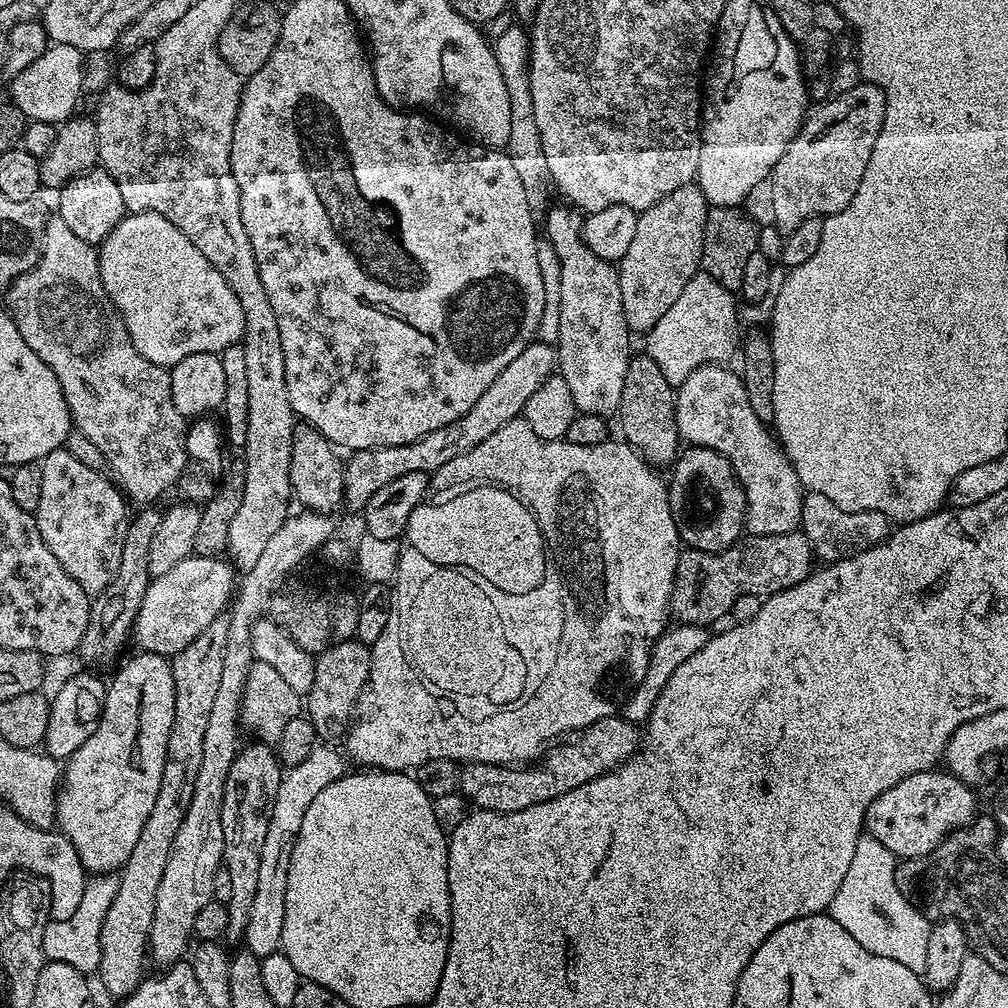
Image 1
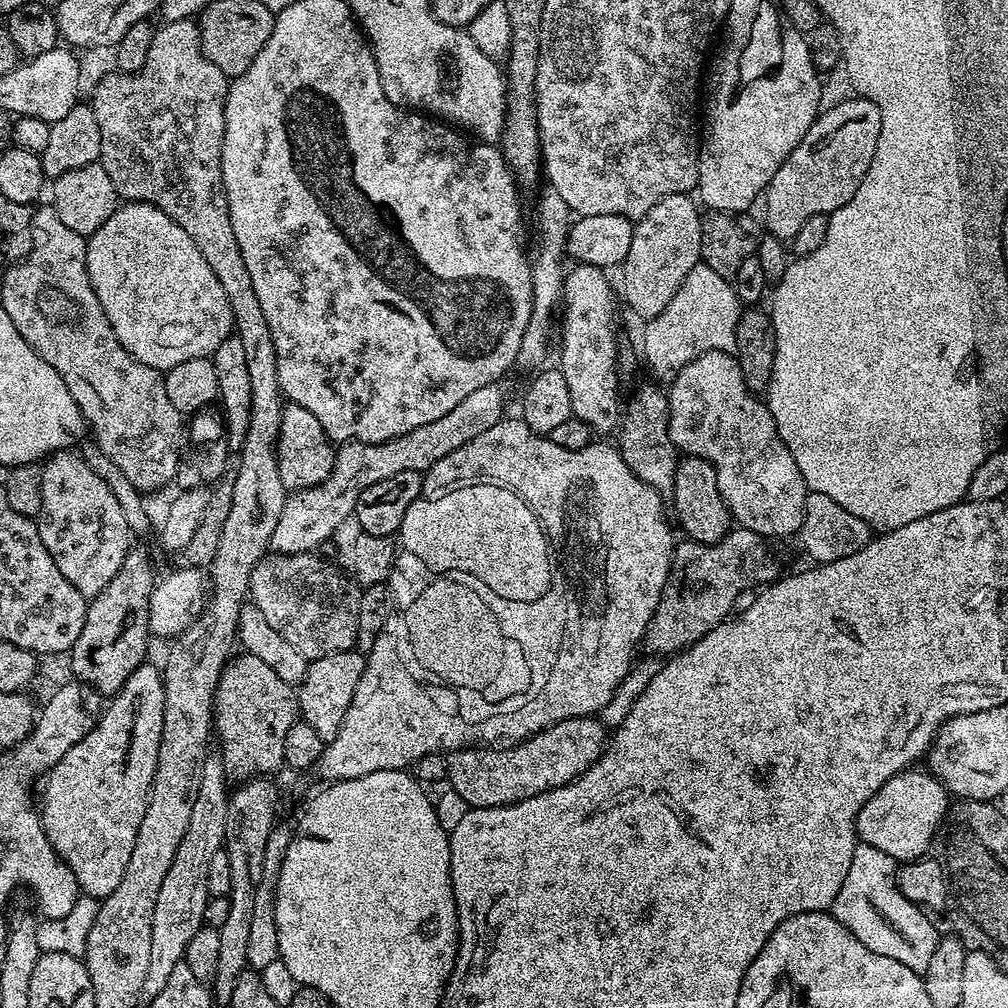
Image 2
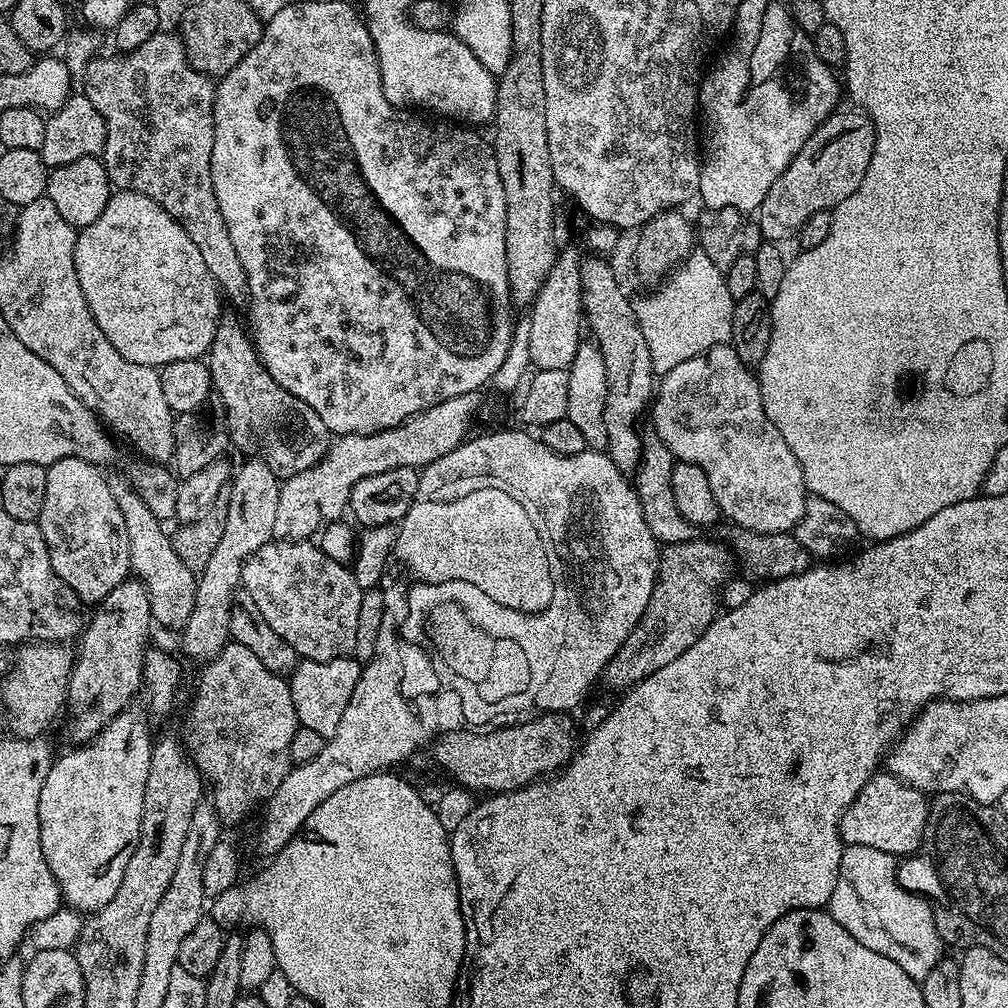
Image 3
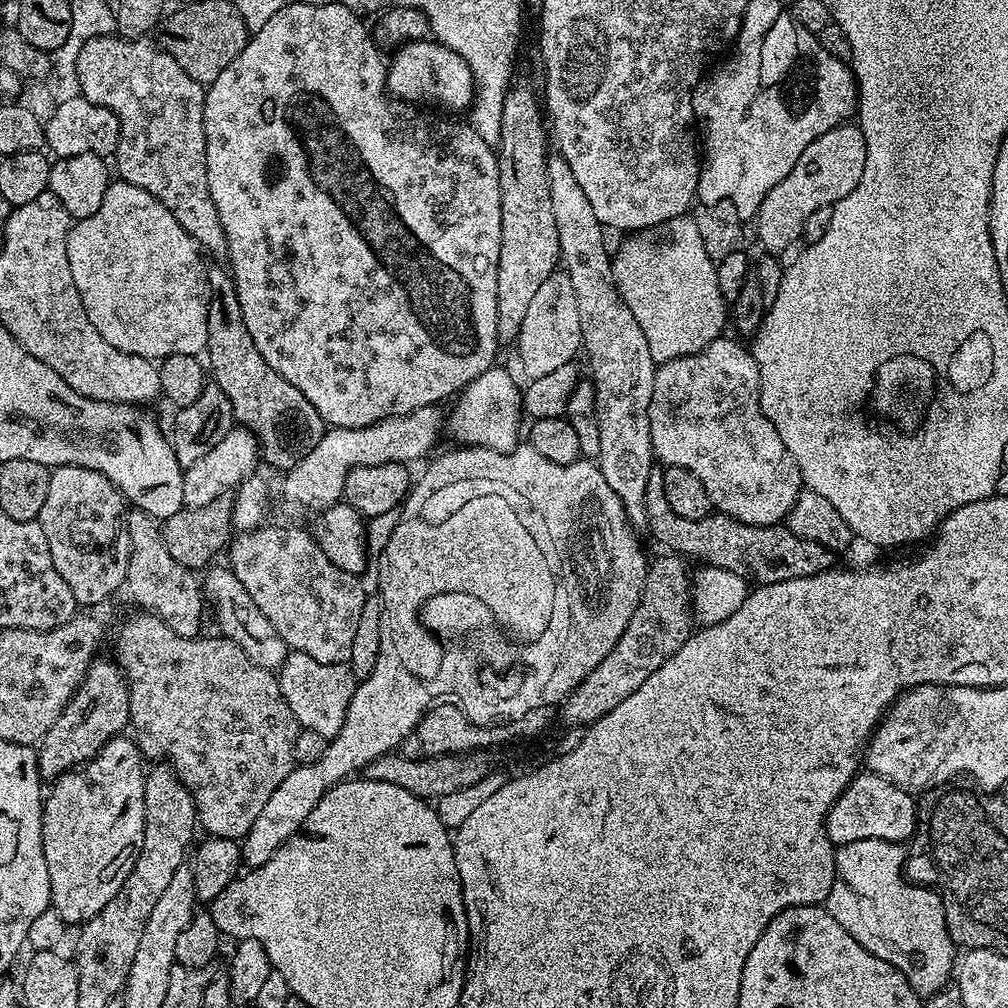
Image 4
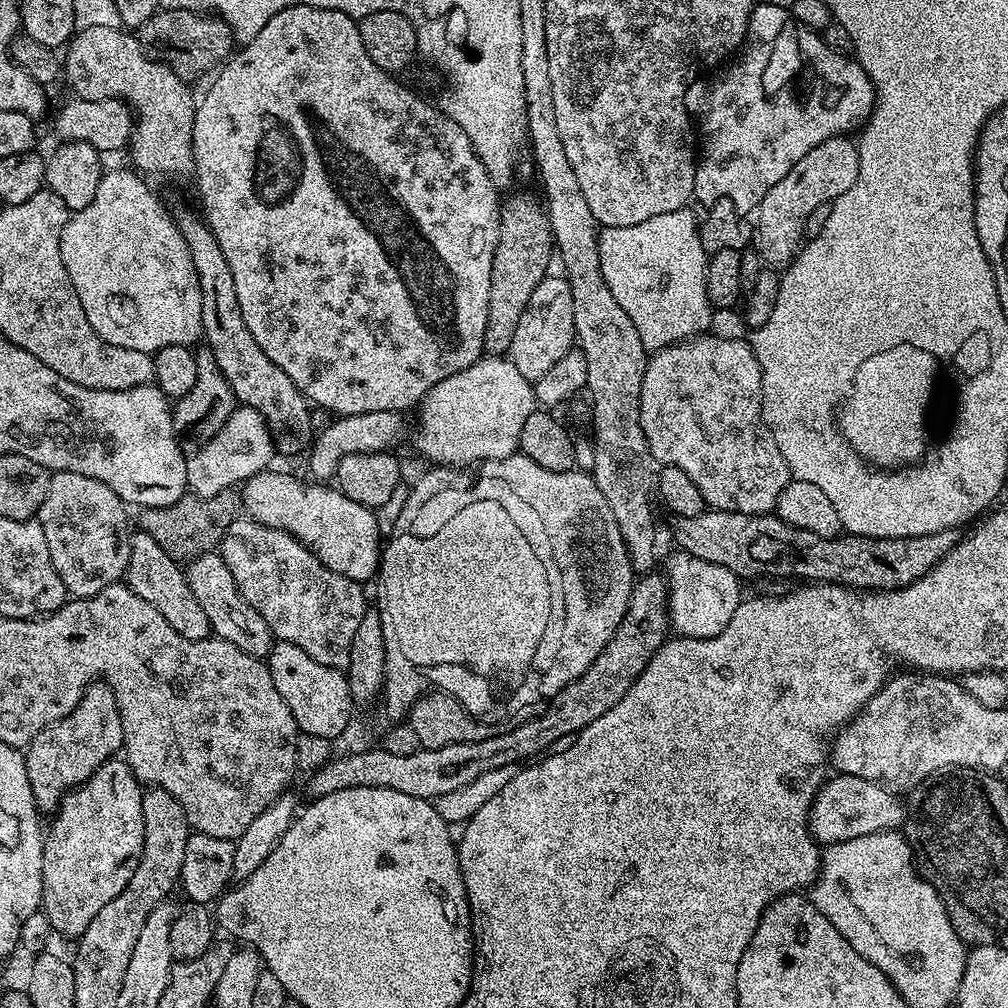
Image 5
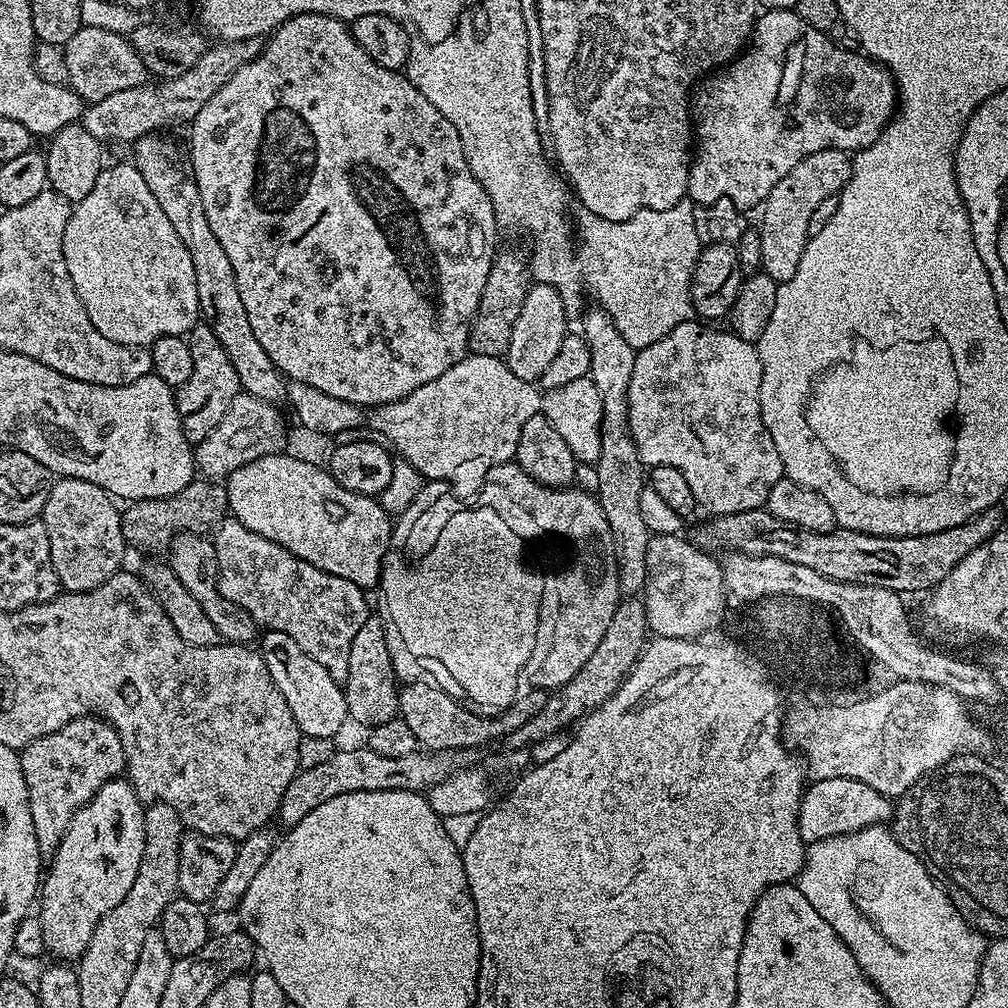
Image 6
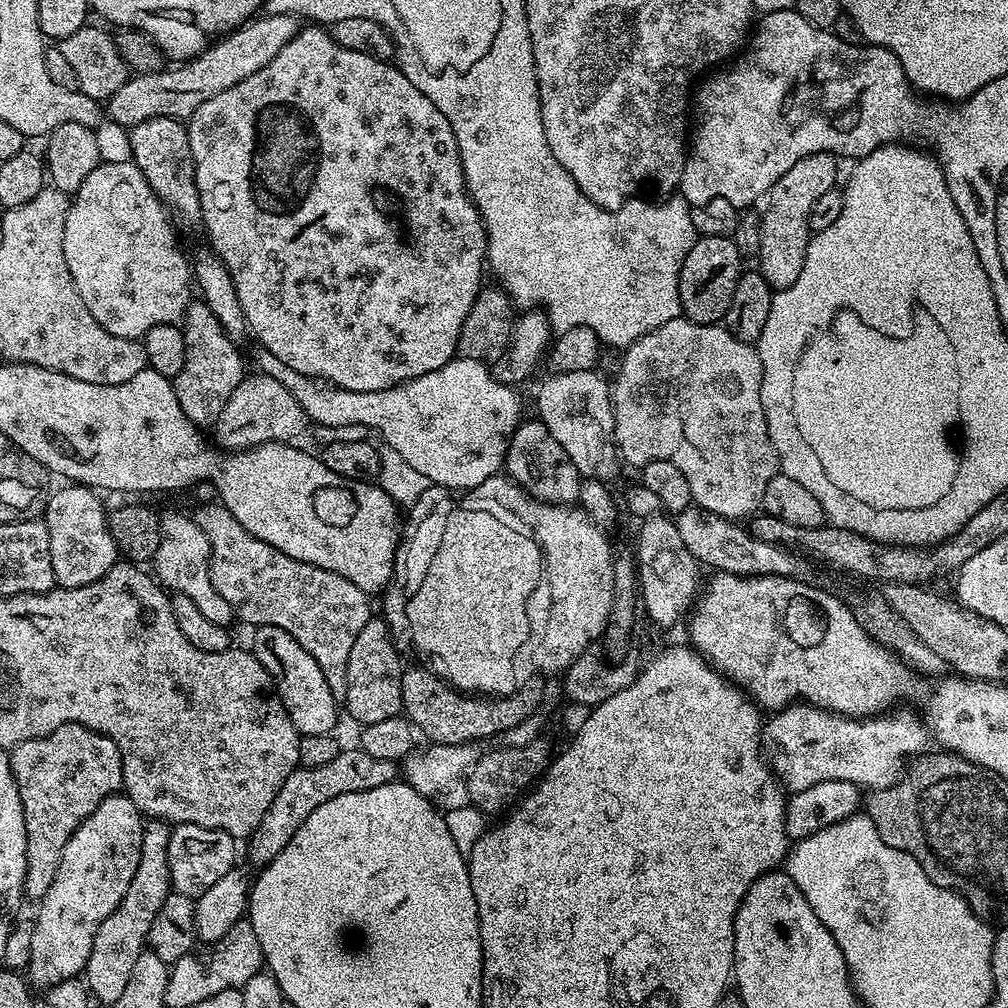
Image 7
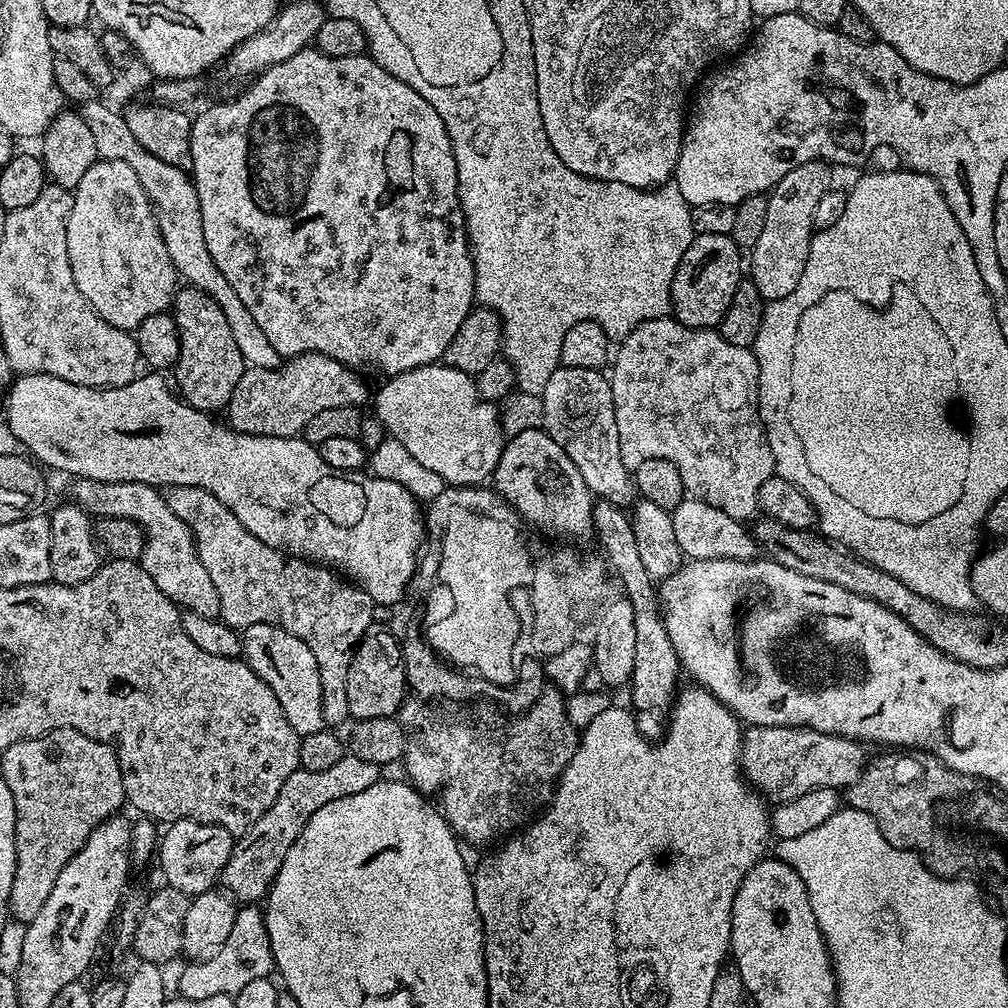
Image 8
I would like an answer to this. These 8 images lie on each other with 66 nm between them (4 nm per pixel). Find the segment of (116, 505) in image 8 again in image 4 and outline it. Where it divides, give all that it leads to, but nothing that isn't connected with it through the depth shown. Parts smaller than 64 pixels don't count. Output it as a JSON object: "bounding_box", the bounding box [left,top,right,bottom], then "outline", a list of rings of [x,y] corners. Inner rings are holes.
{"bounding_box":[202,566,290,670],"outline":[[[227,566],[216,567],[209,567],[203,573],[202,591],[211,611],[212,608],[216,611],[216,624],[220,627],[217,628],[219,635],[223,636],[225,640],[242,646],[242,650],[248,655],[250,662],[258,662],[258,666],[263,668],[279,670],[290,651],[288,643],[282,638],[282,634],[278,634],[278,630],[274,630],[274,626],[268,621],[266,614],[262,614],[262,610],[258,610],[254,598],[250,598],[250,594],[246,594],[246,586],[242,586],[242,582],[238,582],[232,569]]]}

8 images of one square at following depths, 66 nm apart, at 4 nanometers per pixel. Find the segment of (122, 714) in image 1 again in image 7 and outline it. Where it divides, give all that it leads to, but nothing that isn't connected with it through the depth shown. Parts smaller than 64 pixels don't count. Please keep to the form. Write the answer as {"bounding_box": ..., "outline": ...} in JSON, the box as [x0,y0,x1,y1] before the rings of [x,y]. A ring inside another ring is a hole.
{"bounding_box":[26,794,144,990],"outline":[[[117,794],[106,797],[98,810],[94,810],[94,814],[90,814],[90,818],[86,818],[78,830],[74,830],[70,842],[66,842],[62,862],[58,862],[58,874],[54,874],[50,890],[46,890],[44,897],[38,901],[37,908],[40,909],[36,912],[36,924],[31,925],[30,962],[26,965],[26,976],[37,989],[47,990],[53,984],[77,979],[83,973],[94,946],[94,934],[98,934],[98,926],[102,926],[102,922],[110,918],[114,906],[122,902],[122,894],[126,894],[130,878],[134,878],[134,870],[138,870],[144,825],[142,813],[136,809],[130,797]]]}

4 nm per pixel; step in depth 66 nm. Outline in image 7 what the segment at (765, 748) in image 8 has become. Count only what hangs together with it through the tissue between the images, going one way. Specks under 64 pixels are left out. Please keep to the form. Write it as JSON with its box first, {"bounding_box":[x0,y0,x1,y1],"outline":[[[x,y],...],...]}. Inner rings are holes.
{"bounding_box":[762,704,930,793],"outline":[[[790,704],[777,711],[773,715],[776,717],[769,724],[767,721],[762,728],[765,741],[776,740],[776,744],[769,748],[767,745],[766,748],[770,767],[789,793],[810,790],[810,786],[818,786],[818,782],[850,782],[859,784],[864,790],[888,788],[905,775],[908,756],[919,757],[927,749],[924,747],[930,744],[930,733],[923,723],[915,724],[912,720],[899,720],[896,716],[888,715],[892,714],[873,714],[867,718],[839,716],[836,712],[816,708],[813,704]]]}

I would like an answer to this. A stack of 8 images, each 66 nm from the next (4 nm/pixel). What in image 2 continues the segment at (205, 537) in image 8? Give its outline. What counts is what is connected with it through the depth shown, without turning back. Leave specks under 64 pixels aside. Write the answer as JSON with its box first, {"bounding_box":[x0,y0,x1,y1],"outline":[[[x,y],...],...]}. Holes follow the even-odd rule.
{"bounding_box":[250,552,362,662],"outline":[[[299,552],[298,554],[265,555],[257,562],[250,578],[251,603],[262,610],[262,618],[291,642],[310,662],[326,658],[330,654],[351,652],[356,648],[358,638],[358,602],[362,588],[349,573],[341,570],[335,563],[323,560],[316,552]]]}

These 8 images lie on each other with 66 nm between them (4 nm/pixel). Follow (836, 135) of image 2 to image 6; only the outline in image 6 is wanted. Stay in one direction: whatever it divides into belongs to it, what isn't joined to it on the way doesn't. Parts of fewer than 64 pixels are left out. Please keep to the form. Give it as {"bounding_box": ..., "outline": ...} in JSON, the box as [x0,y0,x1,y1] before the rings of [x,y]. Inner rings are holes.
{"bounding_box":[758,148,853,285],"outline":[[[837,148],[818,150],[802,158],[802,162],[798,162],[798,166],[794,166],[794,170],[790,170],[790,174],[786,174],[786,178],[782,178],[782,182],[778,182],[778,186],[774,186],[774,190],[770,190],[764,199],[764,213],[758,223],[762,238],[760,267],[767,276],[776,280],[777,285],[794,278],[798,262],[802,262],[802,250],[808,245],[810,217],[825,198],[837,195],[846,186],[852,177],[852,161],[853,157],[849,153]]]}

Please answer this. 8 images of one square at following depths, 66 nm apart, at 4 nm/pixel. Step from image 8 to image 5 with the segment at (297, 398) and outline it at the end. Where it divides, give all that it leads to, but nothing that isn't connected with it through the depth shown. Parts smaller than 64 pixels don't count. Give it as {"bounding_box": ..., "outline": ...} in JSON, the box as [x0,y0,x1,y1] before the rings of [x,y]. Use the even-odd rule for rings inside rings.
{"bounding_box":[186,406,274,498],"outline":[[[238,406],[226,418],[226,426],[206,442],[199,450],[187,457],[186,478],[187,491],[194,496],[210,498],[214,494],[222,494],[227,488],[235,489],[243,485],[254,474],[265,471],[274,457],[272,431],[266,426],[262,414],[258,410]]]}

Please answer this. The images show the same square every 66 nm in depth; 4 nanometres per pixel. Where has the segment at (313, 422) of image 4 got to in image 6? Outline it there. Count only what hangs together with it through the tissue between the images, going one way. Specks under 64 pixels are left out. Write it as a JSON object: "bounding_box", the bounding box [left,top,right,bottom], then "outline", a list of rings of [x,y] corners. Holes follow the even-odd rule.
{"bounding_box":[134,134,286,405],"outline":[[[164,134],[138,138],[134,142],[135,148],[137,170],[142,178],[146,178],[150,194],[154,194],[162,214],[166,214],[178,238],[182,238],[182,246],[186,246],[186,251],[190,253],[190,262],[194,262],[194,282],[198,282],[203,323],[214,330],[218,342],[222,342],[222,350],[226,350],[226,358],[234,362],[234,372],[238,374],[241,389],[254,398],[279,405],[286,396],[286,377],[277,370],[274,362],[270,362],[270,354],[262,350],[250,321],[246,319],[242,297],[238,294],[238,281],[234,278],[234,266],[230,266],[230,257],[226,255],[226,250],[222,250],[214,230],[210,230],[210,222],[206,222],[206,210],[202,207],[202,194],[198,194],[198,182],[194,178],[189,153],[185,149],[183,152],[174,141],[167,140]]]}

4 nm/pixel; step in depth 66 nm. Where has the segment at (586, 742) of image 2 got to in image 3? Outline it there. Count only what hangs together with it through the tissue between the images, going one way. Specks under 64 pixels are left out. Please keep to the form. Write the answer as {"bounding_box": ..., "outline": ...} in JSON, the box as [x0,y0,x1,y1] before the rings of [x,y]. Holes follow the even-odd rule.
{"bounding_box":[430,712,578,794],"outline":[[[546,712],[510,728],[442,732],[430,751],[436,756],[437,765],[444,767],[459,787],[473,794],[513,792],[555,773],[576,755],[578,724],[572,718],[567,712]]]}

